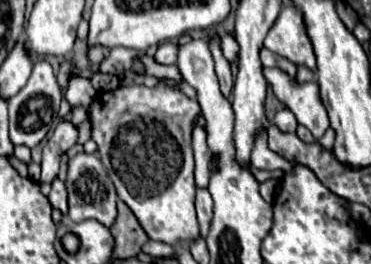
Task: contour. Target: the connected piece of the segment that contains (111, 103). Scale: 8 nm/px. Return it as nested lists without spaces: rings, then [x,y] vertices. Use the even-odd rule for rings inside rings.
[[[132,86],[100,92],[90,106],[92,140],[98,144],[100,160],[118,196],[134,212],[150,240],[192,244],[200,236],[192,202],[196,184],[190,144],[190,128],[198,110],[196,100],[166,86]]]

